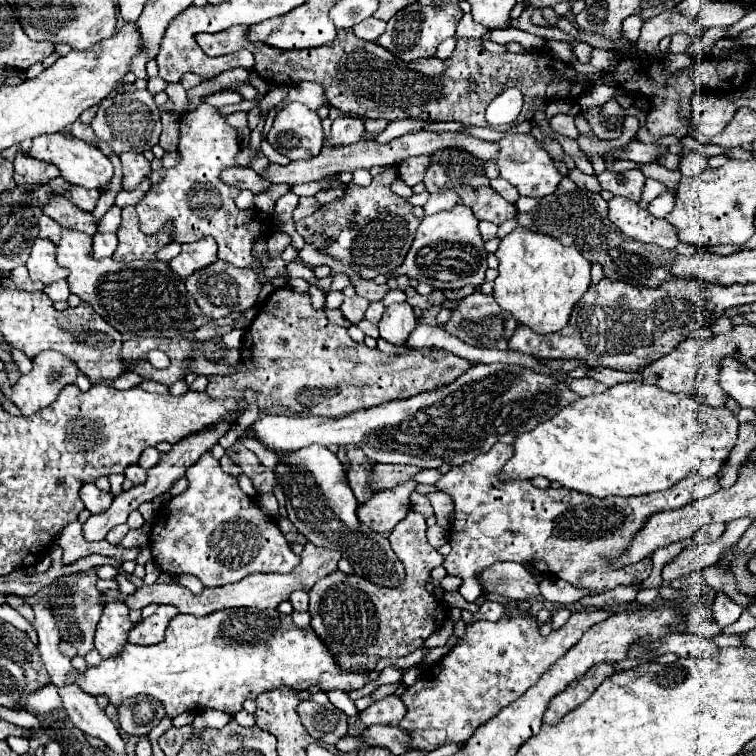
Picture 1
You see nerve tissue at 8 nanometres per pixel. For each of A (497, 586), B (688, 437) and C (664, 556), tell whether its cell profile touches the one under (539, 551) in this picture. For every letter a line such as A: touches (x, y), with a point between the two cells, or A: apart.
A: touches (499, 562)
B: touches (641, 494)
C: touches (650, 571)

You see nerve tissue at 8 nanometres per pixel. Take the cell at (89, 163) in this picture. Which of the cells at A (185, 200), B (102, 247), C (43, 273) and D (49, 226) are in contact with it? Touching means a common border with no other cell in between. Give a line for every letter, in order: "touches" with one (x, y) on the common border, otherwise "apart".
A: apart
B: apart
C: apart
D: apart

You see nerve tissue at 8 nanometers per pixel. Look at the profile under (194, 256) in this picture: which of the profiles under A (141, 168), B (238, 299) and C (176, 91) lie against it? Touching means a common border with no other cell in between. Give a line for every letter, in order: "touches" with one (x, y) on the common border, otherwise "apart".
A: apart
B: touches (201, 269)
C: apart

